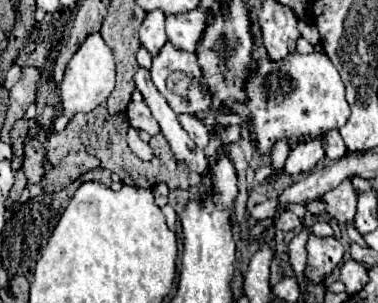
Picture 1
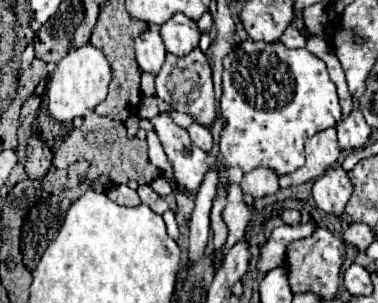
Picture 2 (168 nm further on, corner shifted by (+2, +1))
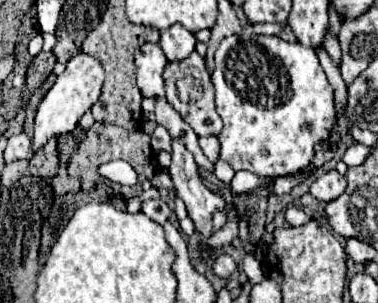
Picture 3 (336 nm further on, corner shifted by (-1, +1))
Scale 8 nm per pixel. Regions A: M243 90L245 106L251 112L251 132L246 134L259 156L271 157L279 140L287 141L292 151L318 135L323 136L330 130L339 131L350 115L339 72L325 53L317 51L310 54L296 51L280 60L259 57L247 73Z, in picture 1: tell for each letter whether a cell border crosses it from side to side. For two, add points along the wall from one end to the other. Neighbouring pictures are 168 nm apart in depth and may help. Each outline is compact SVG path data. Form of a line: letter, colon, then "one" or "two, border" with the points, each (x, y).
A: one

